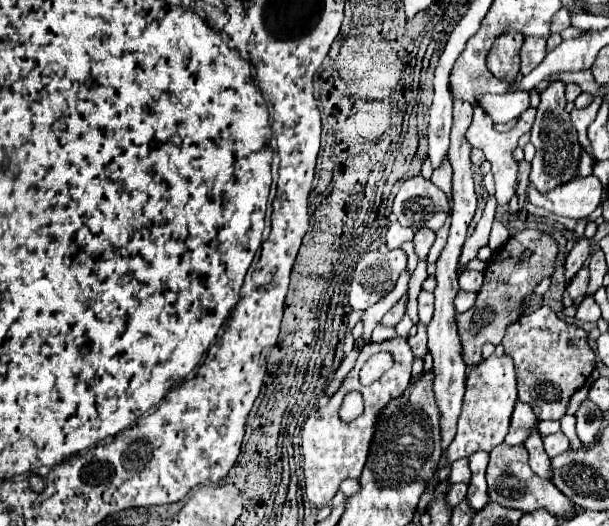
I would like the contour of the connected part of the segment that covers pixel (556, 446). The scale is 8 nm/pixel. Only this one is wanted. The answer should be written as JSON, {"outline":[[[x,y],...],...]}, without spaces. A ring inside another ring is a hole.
{"outline":[[[556,432],[550,436],[544,436],[544,448],[546,448],[546,454],[552,458],[566,452],[566,448],[570,448],[570,440],[566,438],[564,432]]]}

